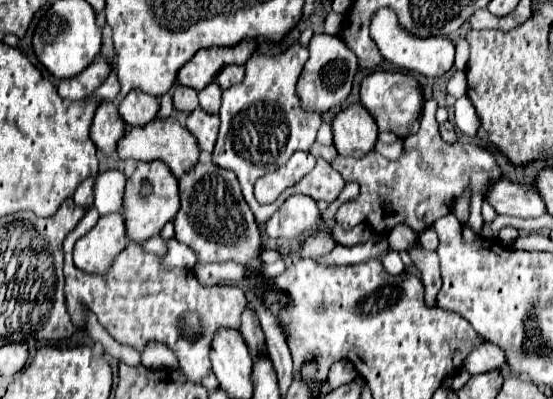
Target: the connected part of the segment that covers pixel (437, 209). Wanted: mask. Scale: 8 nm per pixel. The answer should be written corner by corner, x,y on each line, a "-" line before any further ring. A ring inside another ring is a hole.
429,97
423,107
421,127
415,135
405,137
403,147
405,155
397,161
385,163
379,153
369,153
369,157
337,157
331,161
345,181
357,181
361,193
355,201
343,203
335,213
335,223
343,229
351,229
359,223
371,225
377,233
389,233
397,223
409,225
415,233
431,227
439,217
453,211
455,203
465,189
471,191
469,201
469,227
479,233
481,221
481,203
485,191
503,177
501,167
495,161
493,151
467,143
464,146
448,147
448,143
439,137
439,125
435,121
437,101

